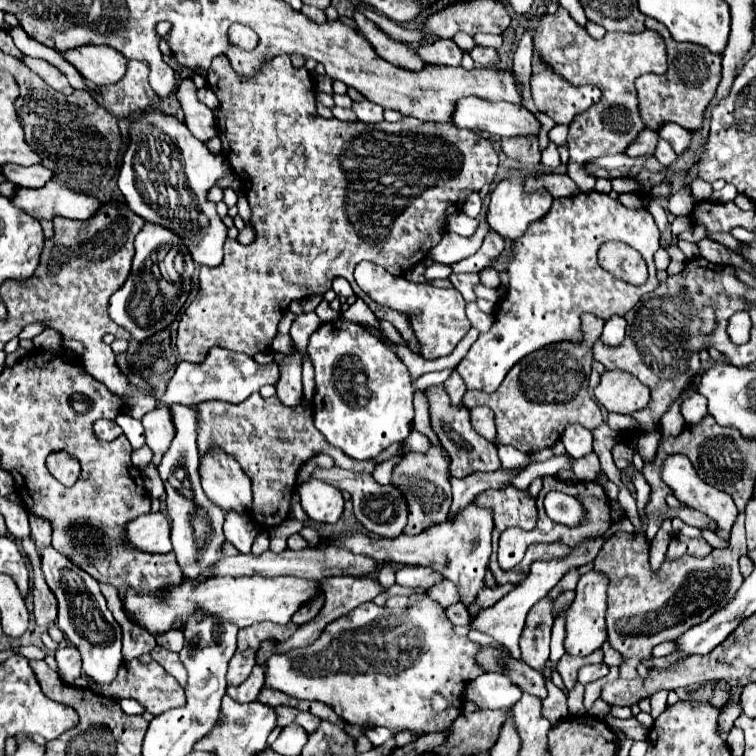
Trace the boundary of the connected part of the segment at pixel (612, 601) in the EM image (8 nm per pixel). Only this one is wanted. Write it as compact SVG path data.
M741 513L731 529L729 549L713 549L705 559L685 555L677 561L665 561L659 573L653 573L649 567L645 535L617 531L609 537L595 557L595 571L603 571L611 579L607 589L607 631L611 645L625 657L621 663L623 679L637 677L637 667L643 663L643 657L651 657L655 645L677 639L735 597L743 585L739 557L747 551L743 521L745 515Z

